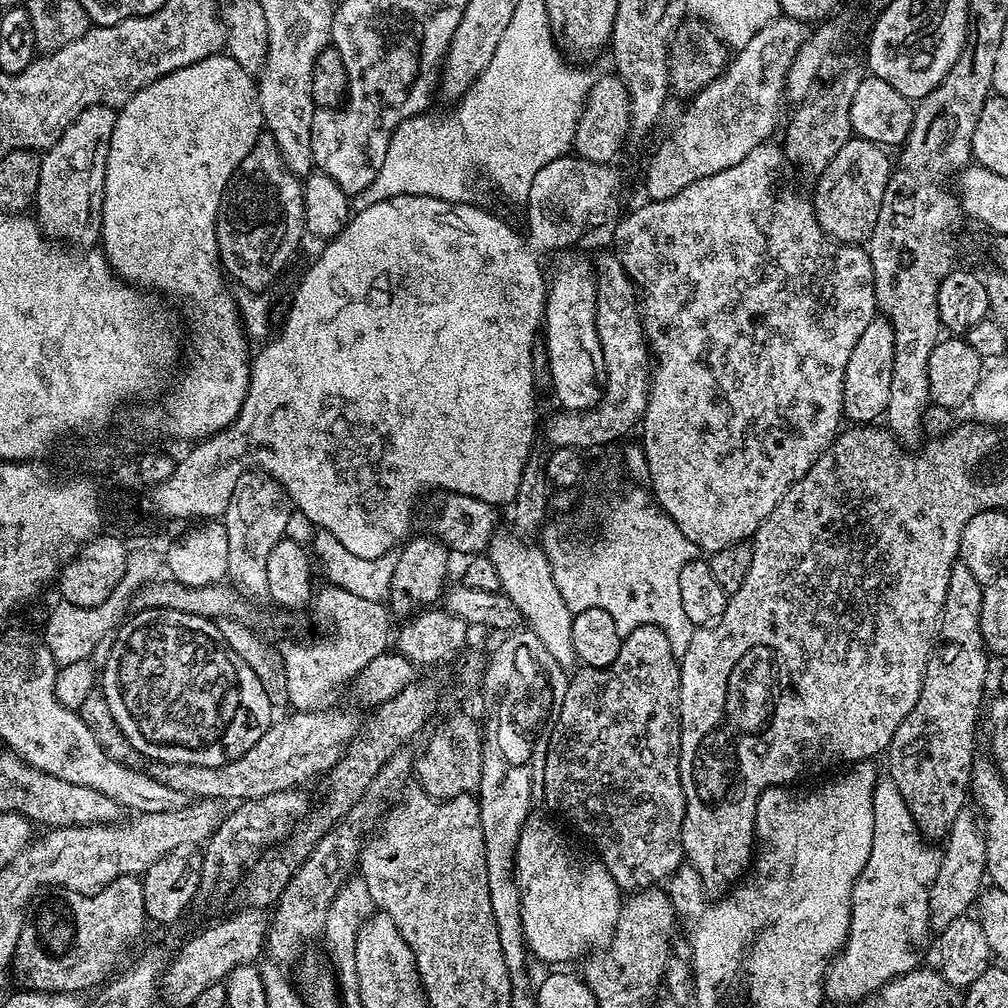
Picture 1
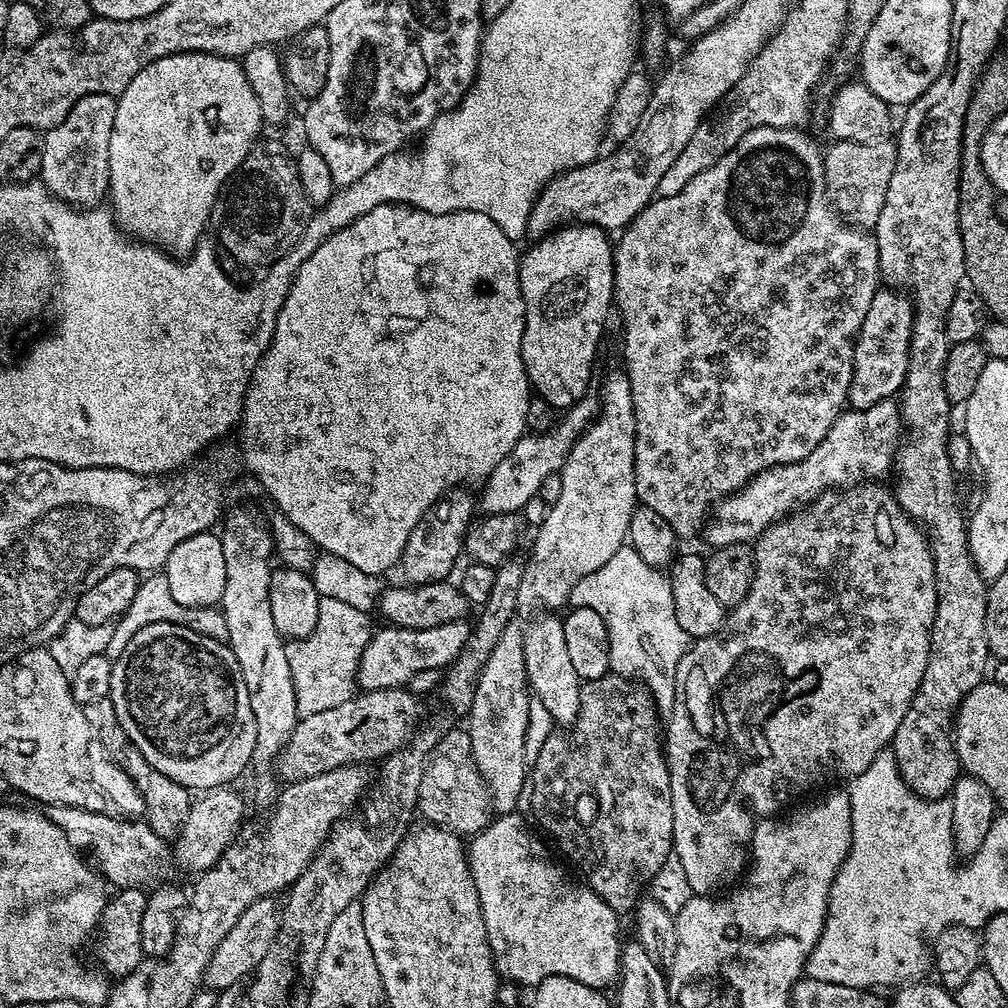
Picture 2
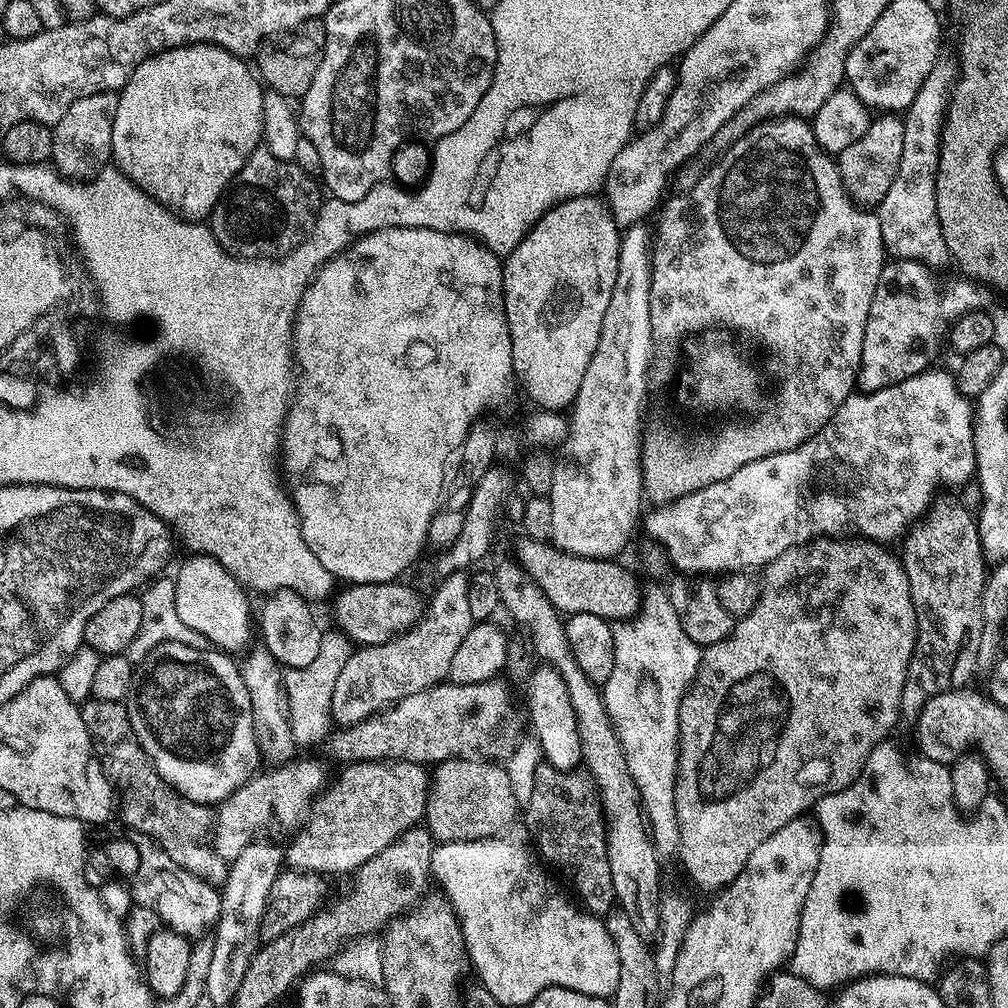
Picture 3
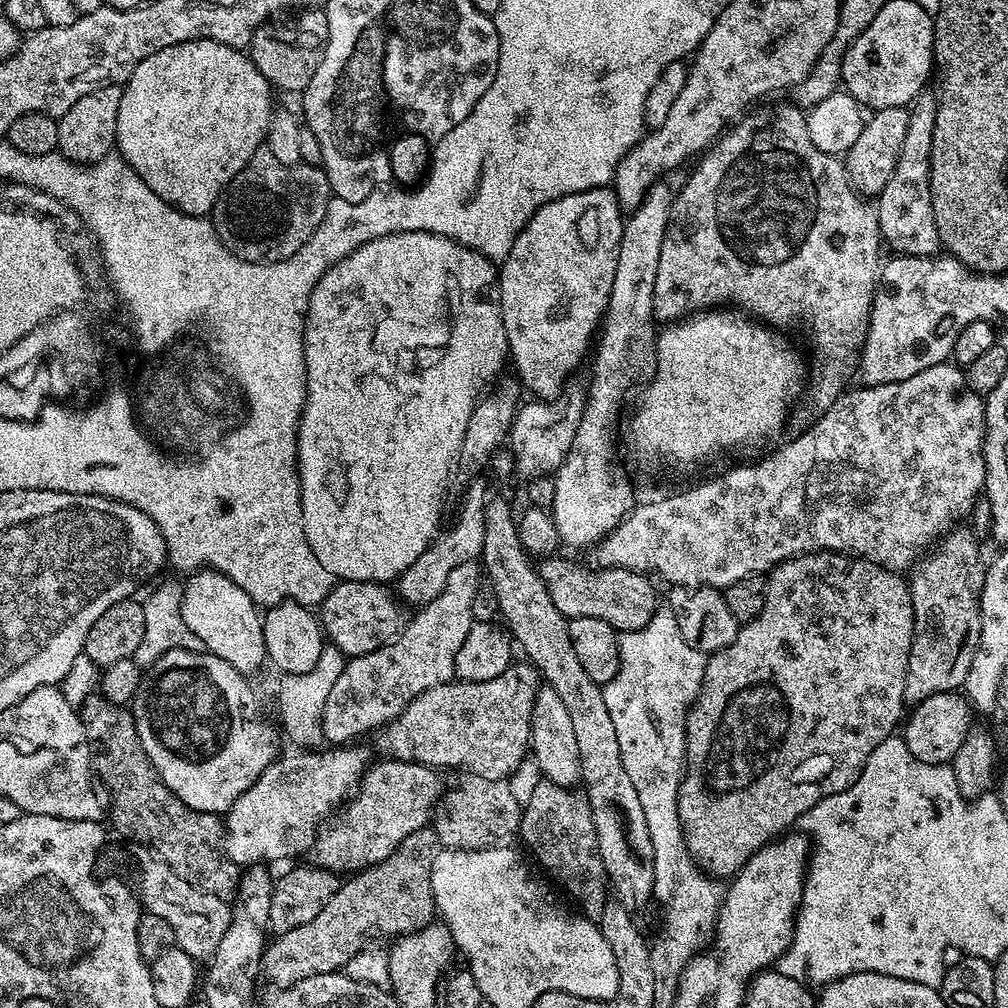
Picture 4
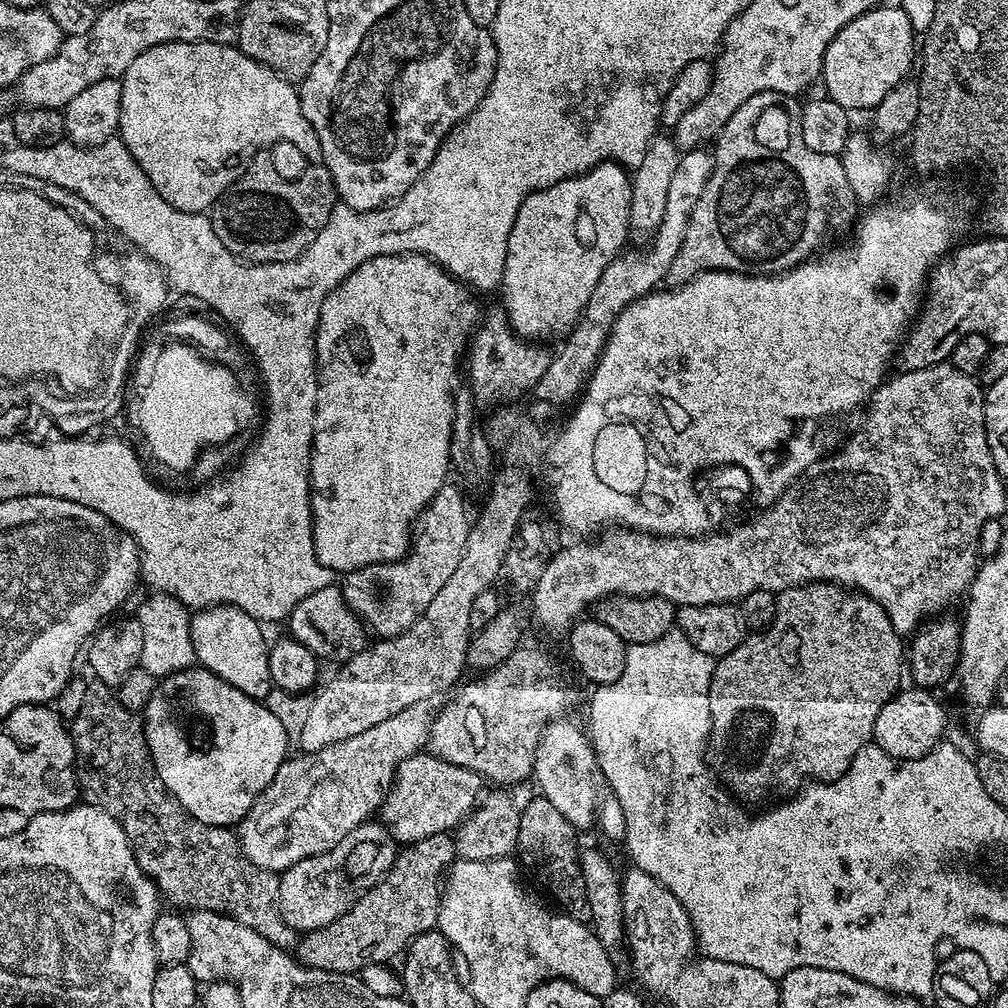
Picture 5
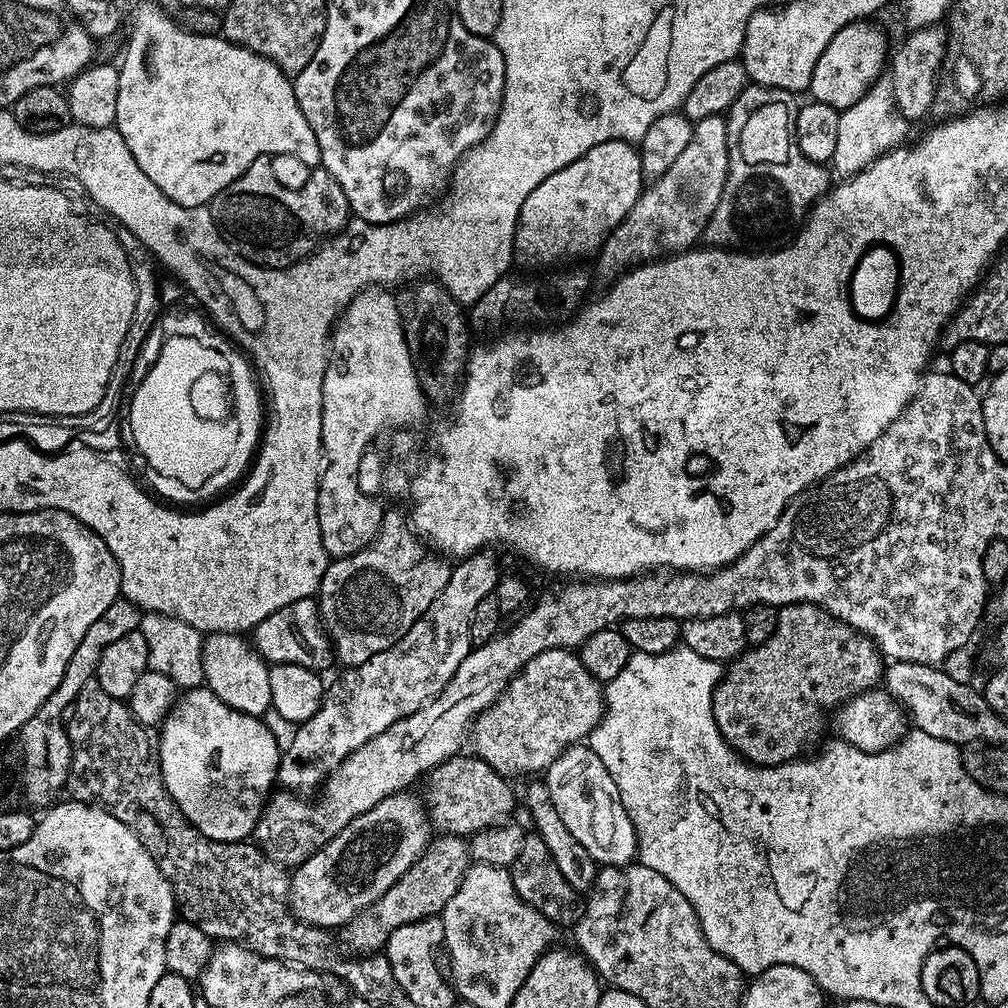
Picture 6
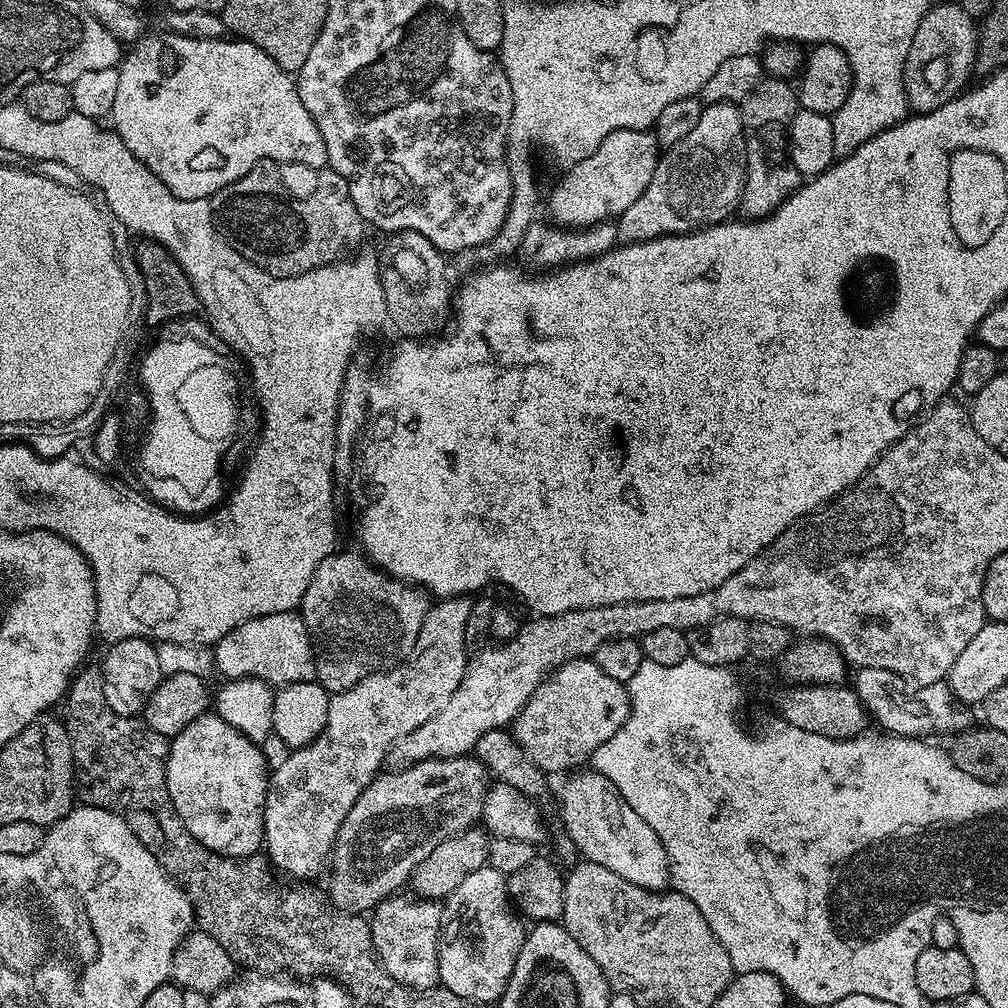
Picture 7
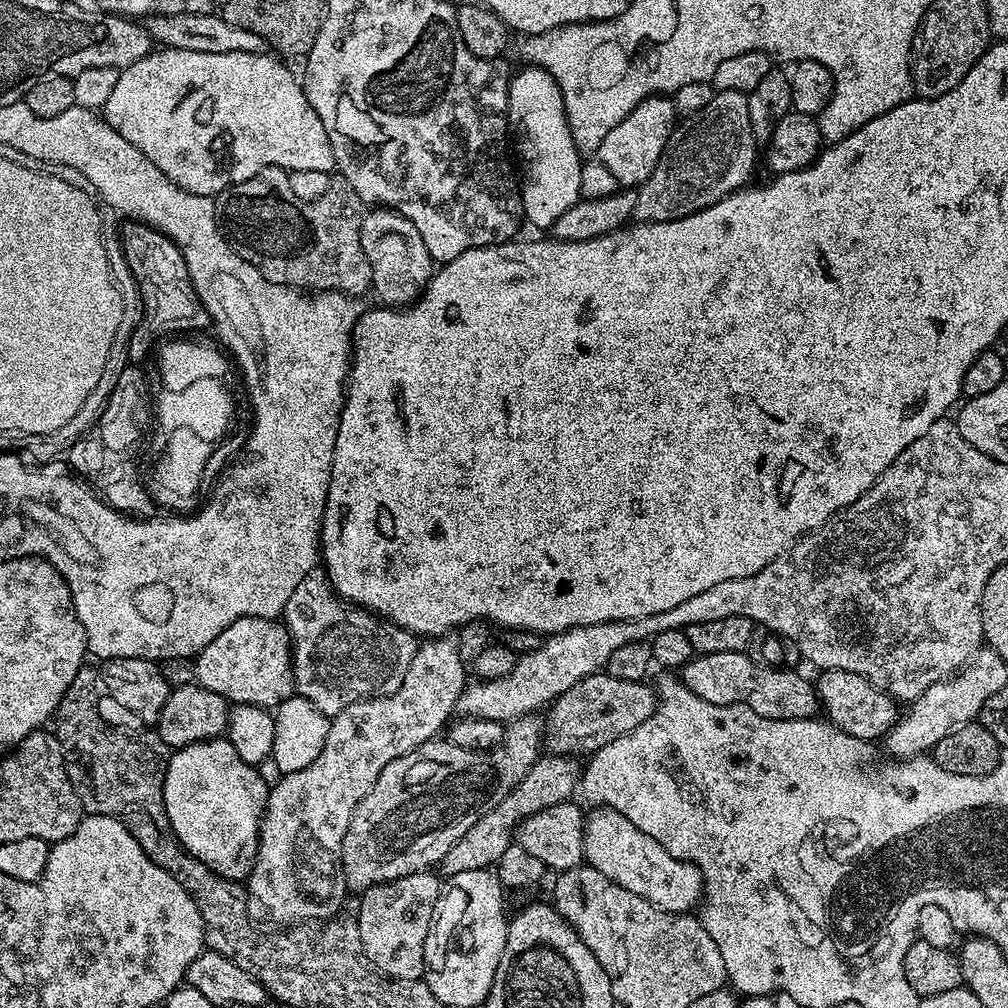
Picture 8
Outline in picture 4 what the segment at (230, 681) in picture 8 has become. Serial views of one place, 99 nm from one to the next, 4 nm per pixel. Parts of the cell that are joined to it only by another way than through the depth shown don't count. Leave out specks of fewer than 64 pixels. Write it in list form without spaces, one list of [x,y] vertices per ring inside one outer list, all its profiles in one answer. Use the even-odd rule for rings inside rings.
[[[341,580],[319,604],[320,627],[330,644],[345,657],[370,654],[370,650],[378,650],[400,635],[406,623],[405,617],[400,617],[401,605],[395,599],[392,601],[384,588],[383,583],[371,580]]]

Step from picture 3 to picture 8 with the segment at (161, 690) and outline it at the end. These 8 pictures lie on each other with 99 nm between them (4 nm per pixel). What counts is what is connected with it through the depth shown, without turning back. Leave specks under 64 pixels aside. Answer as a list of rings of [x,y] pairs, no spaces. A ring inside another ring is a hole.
[[[227,738],[206,740],[191,754],[167,757],[164,798],[173,834],[185,851],[228,880],[243,881],[252,870],[269,791],[270,785],[239,757]]]

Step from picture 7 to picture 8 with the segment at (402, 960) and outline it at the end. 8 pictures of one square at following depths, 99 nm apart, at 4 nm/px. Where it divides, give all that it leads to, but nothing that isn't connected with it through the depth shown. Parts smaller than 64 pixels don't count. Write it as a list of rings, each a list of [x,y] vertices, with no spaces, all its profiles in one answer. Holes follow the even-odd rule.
[[[421,870],[418,872],[411,872],[398,878],[397,880],[387,880],[381,884],[371,884],[370,887],[363,889],[359,893],[360,896],[360,909],[354,913],[354,919],[358,926],[358,934],[362,938],[362,950],[365,956],[368,958],[369,964],[376,969],[377,972],[382,976],[387,976],[390,980],[418,980],[421,979],[424,971],[424,939],[428,937],[428,928],[432,924],[432,917],[436,910],[436,897],[440,895],[442,891],[442,880],[439,880],[435,876],[435,871],[432,870]]]

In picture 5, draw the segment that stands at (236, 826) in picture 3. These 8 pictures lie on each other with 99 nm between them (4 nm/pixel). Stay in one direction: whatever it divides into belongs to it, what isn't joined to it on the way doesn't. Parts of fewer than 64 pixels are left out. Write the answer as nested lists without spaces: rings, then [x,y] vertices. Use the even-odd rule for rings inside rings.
[[[439,695],[422,698],[398,714],[317,752],[293,755],[278,766],[278,774],[256,796],[254,806],[238,825],[240,848],[254,862],[277,874],[311,856],[322,854],[350,830],[365,823],[377,811],[392,787],[398,766],[428,743],[428,731],[442,700]]]

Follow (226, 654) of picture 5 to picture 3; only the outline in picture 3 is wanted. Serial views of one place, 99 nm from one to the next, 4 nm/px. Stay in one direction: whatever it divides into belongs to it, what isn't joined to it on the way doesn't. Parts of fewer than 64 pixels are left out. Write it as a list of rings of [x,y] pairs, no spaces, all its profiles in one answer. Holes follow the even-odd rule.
[[[193,553],[186,558],[188,559],[181,564],[176,574],[176,584],[174,580],[172,586],[173,604],[178,618],[192,630],[198,630],[201,637],[211,645],[231,648],[230,646],[244,643],[250,636],[250,606],[243,588],[239,585],[239,579],[232,576],[213,556]]]

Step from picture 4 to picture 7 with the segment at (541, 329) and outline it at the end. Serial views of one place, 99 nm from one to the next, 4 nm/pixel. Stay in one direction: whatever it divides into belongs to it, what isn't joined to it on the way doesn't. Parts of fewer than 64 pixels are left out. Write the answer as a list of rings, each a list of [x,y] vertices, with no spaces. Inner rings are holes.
[[[639,128],[638,130],[614,130],[614,134],[606,134],[602,138],[602,146],[590,158],[582,158],[582,162],[571,165],[568,172],[552,188],[548,196],[548,212],[551,223],[562,228],[588,228],[591,224],[605,223],[609,218],[618,218],[630,207],[646,186],[650,186],[650,178],[654,178],[654,170],[662,155],[662,145],[656,139],[655,131]]]

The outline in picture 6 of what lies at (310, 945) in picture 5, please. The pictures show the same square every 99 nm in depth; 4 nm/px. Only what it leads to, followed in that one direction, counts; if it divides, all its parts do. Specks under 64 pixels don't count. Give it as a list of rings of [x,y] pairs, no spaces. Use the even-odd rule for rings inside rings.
[[[437,835],[429,843],[427,850],[416,859],[414,866],[410,866],[410,870],[402,874],[402,878],[398,878],[398,882],[390,886],[390,890],[386,890],[382,898],[375,900],[366,910],[358,913],[350,923],[339,929],[339,943],[352,954],[379,953],[390,938],[390,934],[398,930],[398,926],[406,926],[422,918],[440,916],[450,902],[450,898],[454,898],[469,867],[468,840],[462,836]]]

